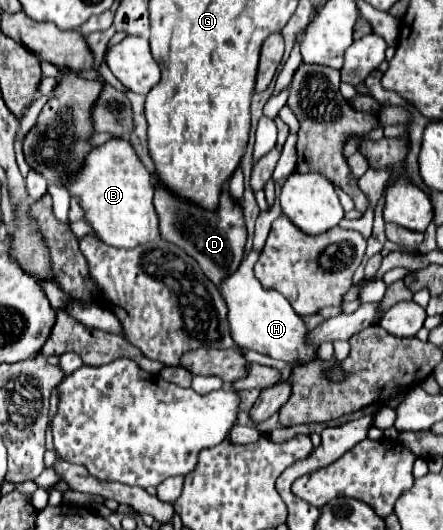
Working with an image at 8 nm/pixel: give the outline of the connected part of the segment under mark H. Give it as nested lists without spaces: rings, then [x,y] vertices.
[[[252,250],[249,256],[241,262],[239,270],[229,276],[221,284],[221,294],[229,308],[229,324],[231,324],[231,336],[239,346],[251,348],[259,354],[267,354],[275,360],[283,362],[299,362],[309,364],[313,360],[319,360],[317,346],[307,342],[309,330],[303,324],[303,318],[295,314],[291,304],[279,294],[279,292],[267,292],[259,280],[253,276],[253,264],[259,258],[259,252]]]

